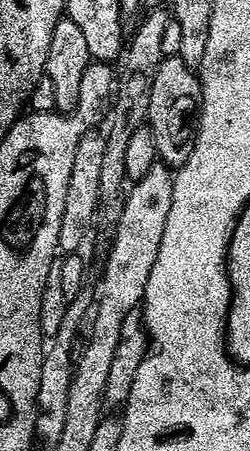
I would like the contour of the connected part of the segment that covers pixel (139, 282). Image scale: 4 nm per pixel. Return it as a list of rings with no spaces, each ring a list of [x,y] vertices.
[[[156,161],[153,169],[145,173],[145,177],[134,180],[130,184],[131,192],[119,211],[119,220],[115,223],[115,236],[111,239],[111,248],[107,251],[107,260],[103,263],[103,272],[99,275],[99,284],[93,287],[93,314],[91,332],[85,336],[83,351],[74,360],[73,371],[79,375],[99,375],[106,377],[113,366],[113,352],[117,350],[117,337],[121,337],[121,324],[129,309],[139,307],[143,302],[143,294],[149,285],[149,273],[153,273],[153,265],[157,261],[157,249],[161,249],[161,237],[165,237],[165,221],[169,221],[169,205],[173,205],[173,185],[175,177],[172,168],[162,161]]]

